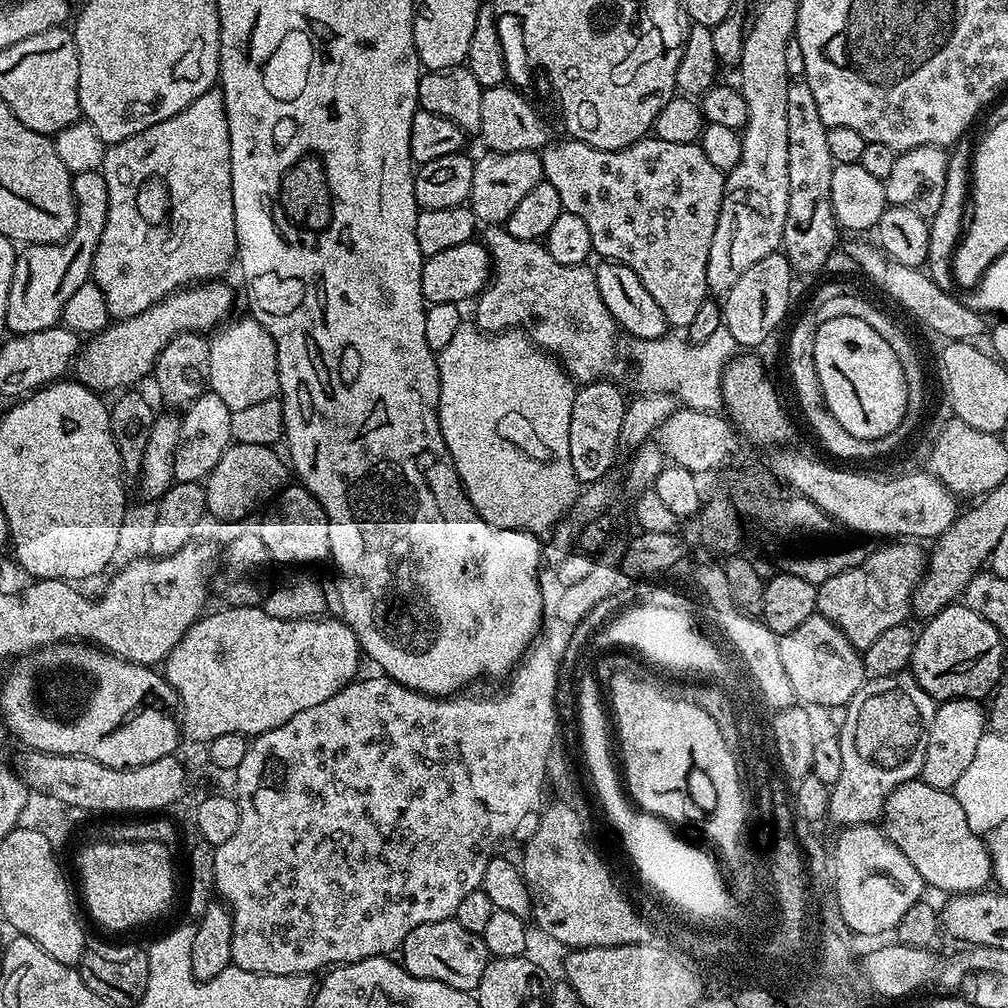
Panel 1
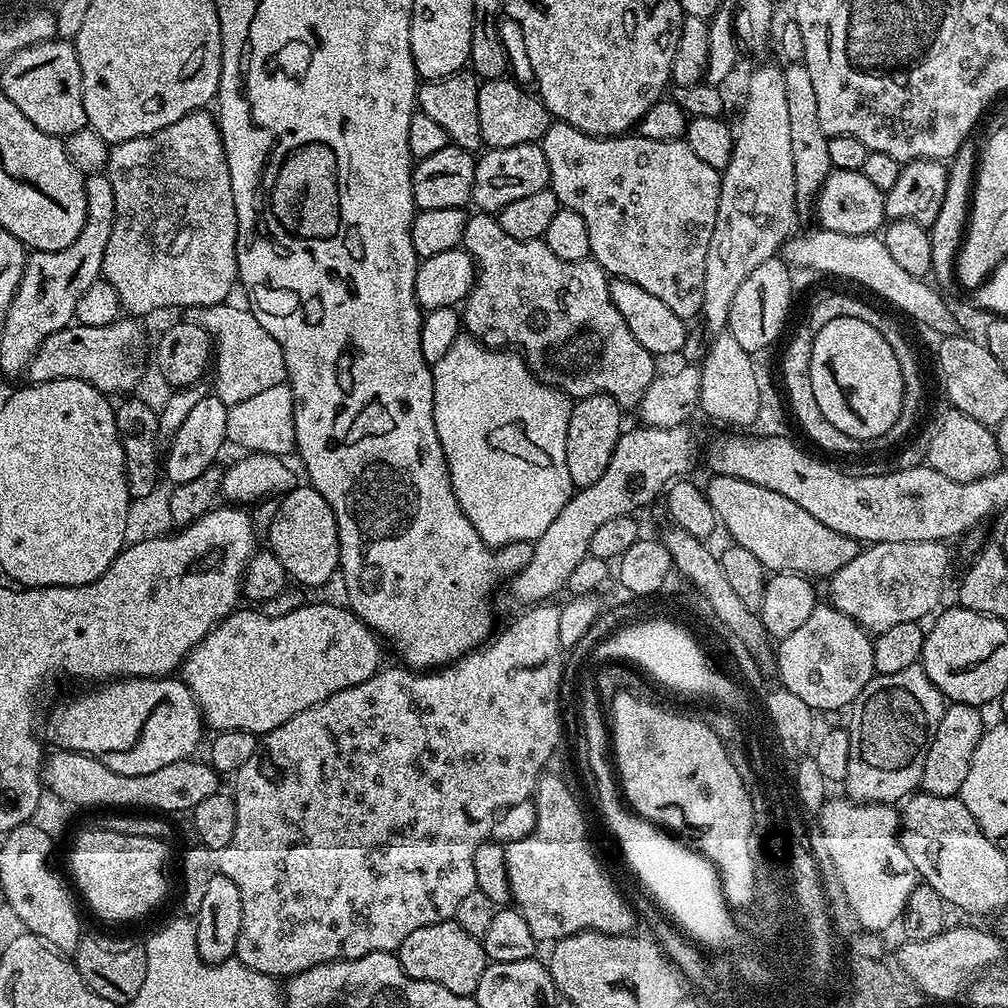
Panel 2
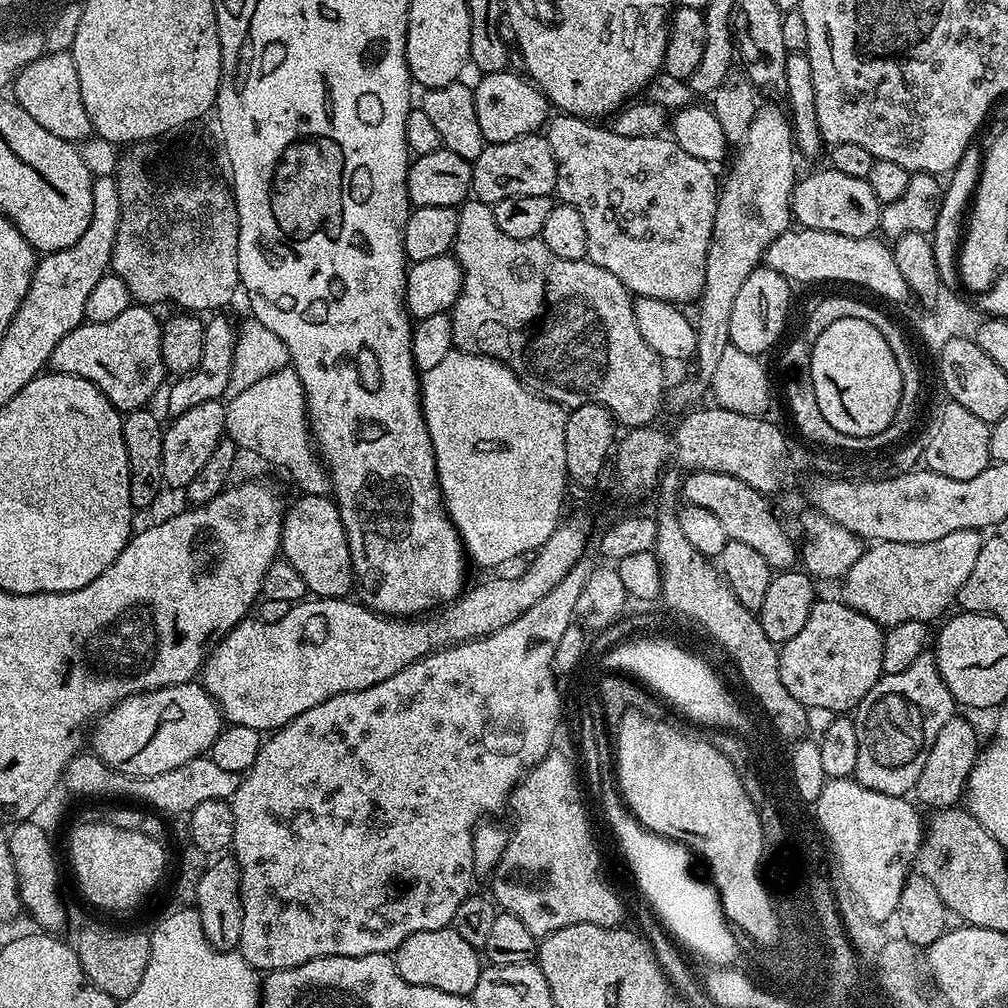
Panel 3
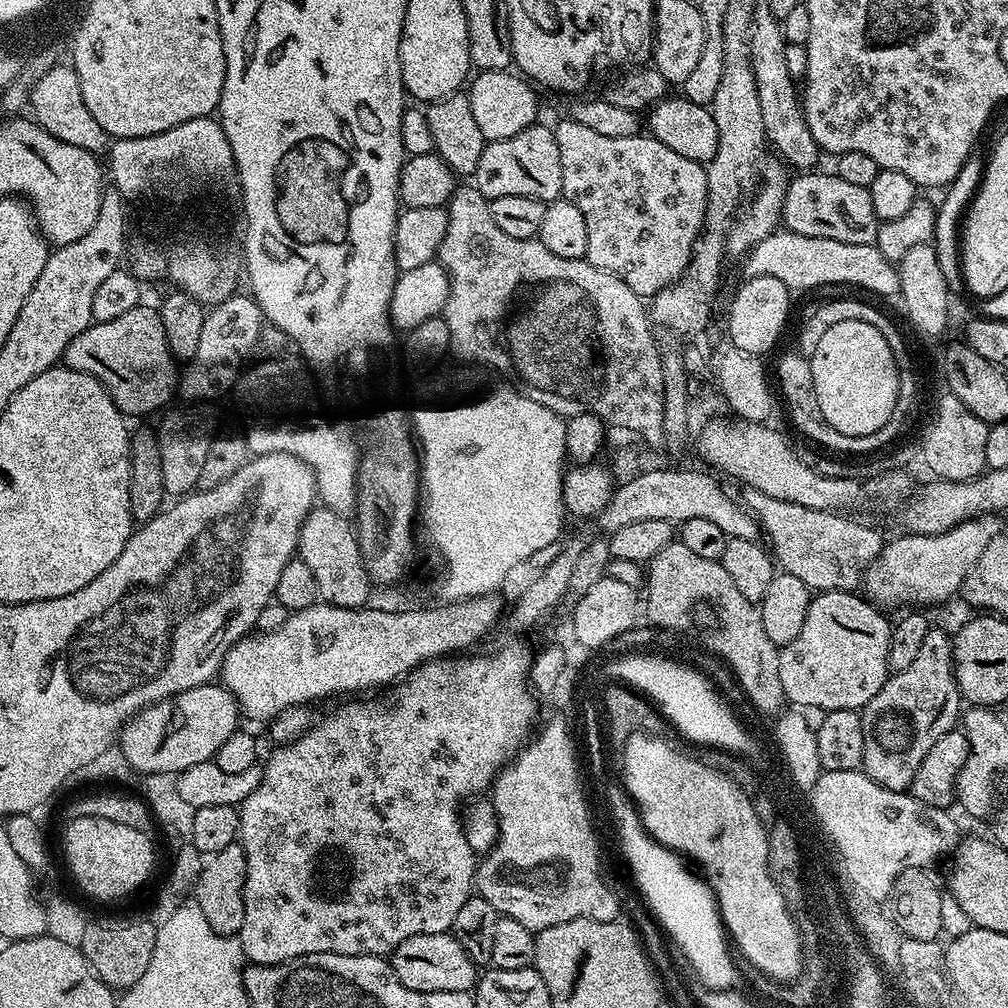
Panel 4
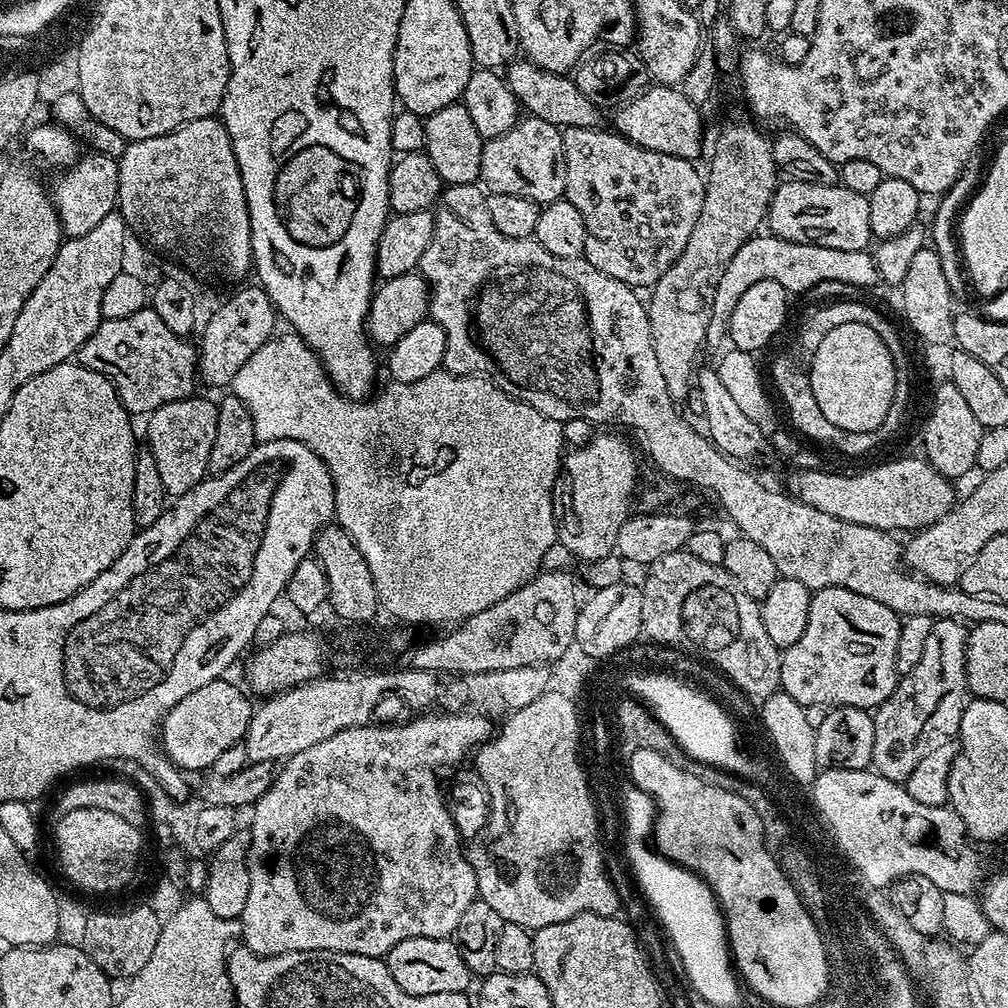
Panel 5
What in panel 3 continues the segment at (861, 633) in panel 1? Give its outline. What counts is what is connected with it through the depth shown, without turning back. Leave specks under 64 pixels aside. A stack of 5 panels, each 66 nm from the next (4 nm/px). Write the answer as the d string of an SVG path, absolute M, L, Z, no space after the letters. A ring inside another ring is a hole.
M971 528L954 530L954 534L938 538L938 542L873 543L865 547L858 562L842 577L842 599L881 626L911 620L932 622L935 616L943 617L949 611L947 608L953 607L962 582L974 570L983 541L984 536Z

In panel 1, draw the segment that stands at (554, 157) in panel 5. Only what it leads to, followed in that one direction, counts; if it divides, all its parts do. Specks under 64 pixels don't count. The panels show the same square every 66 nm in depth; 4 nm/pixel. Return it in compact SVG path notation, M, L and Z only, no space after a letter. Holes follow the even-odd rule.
M489 152L483 153L481 160L474 163L474 186L470 186L468 204L477 221L484 226L500 226L514 214L514 206L522 202L522 197L544 180L544 167L540 152Z

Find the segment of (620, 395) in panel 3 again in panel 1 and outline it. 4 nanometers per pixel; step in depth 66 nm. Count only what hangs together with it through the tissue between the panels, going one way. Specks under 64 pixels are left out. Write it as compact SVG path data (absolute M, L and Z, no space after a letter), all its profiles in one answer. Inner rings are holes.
M488 226L483 232L482 243L492 260L492 274L484 291L474 300L476 327L481 332L493 334L522 330L537 348L555 356L577 385L616 378L620 372L621 333L610 310L606 310L606 302L602 302L602 294L598 294L595 271L587 263L562 266L562 262L550 258L547 247L541 241L514 238L514 234L510 234L507 227Z

